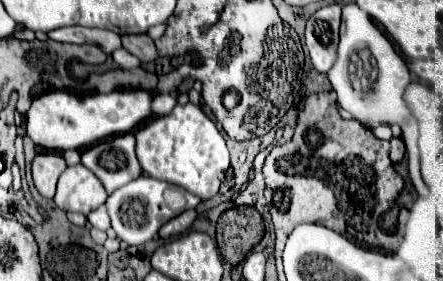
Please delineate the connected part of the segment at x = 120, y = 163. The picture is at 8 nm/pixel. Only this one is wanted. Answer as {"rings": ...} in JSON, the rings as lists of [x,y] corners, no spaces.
{"rings":[[[134,134],[112,136],[82,152],[82,164],[96,174],[106,192],[128,184],[142,174],[134,154]]]}

